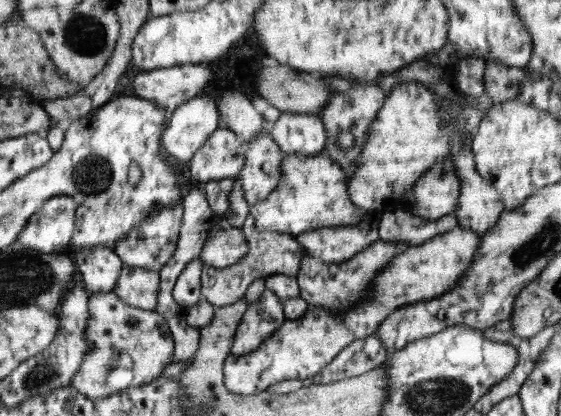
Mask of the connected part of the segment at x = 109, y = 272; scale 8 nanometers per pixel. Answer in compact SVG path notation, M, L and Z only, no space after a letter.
M101 246L83 247L78 251L73 250L72 253L87 291L114 291L125 268L125 262L114 249Z

